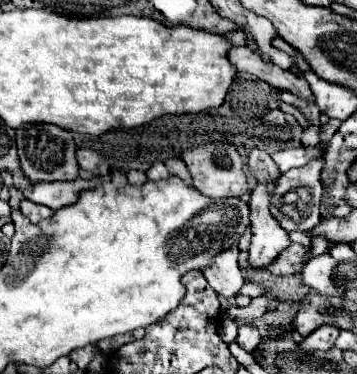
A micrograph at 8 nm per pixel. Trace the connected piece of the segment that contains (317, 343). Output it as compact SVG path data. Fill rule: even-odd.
M321 325L317 327L317 331L313 331L311 335L307 335L301 343L301 349L303 351L313 351L313 349L331 349L333 347L333 341L337 339L339 335L339 329L333 327L333 325Z

